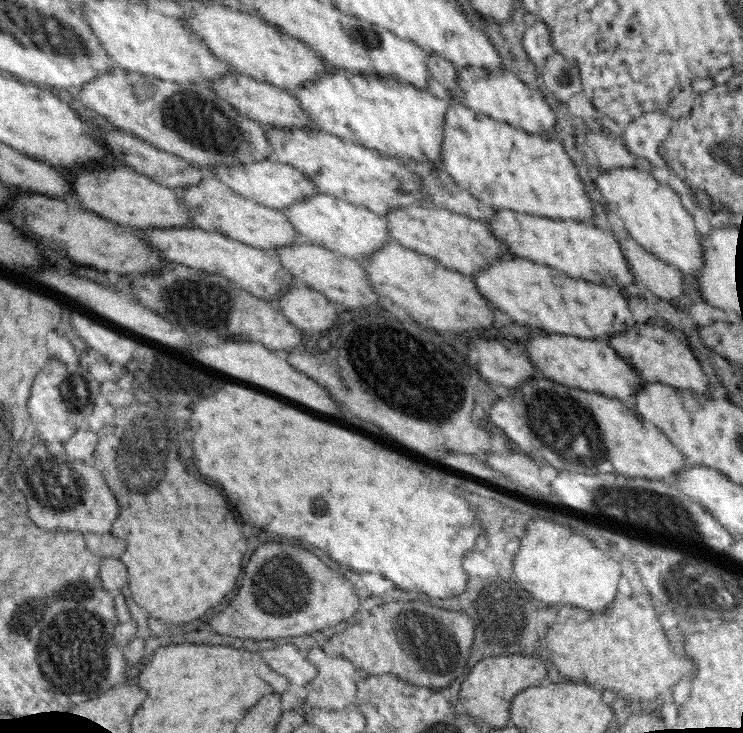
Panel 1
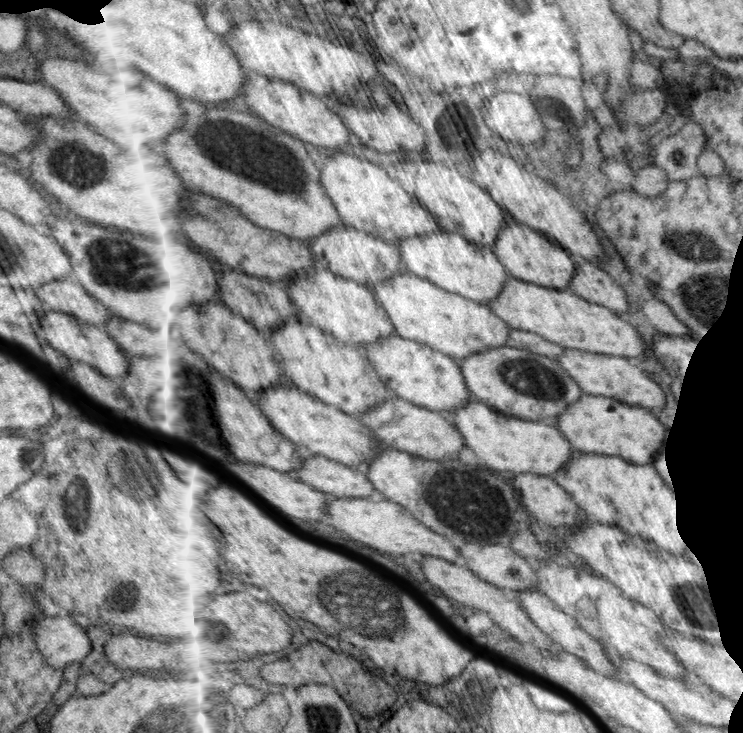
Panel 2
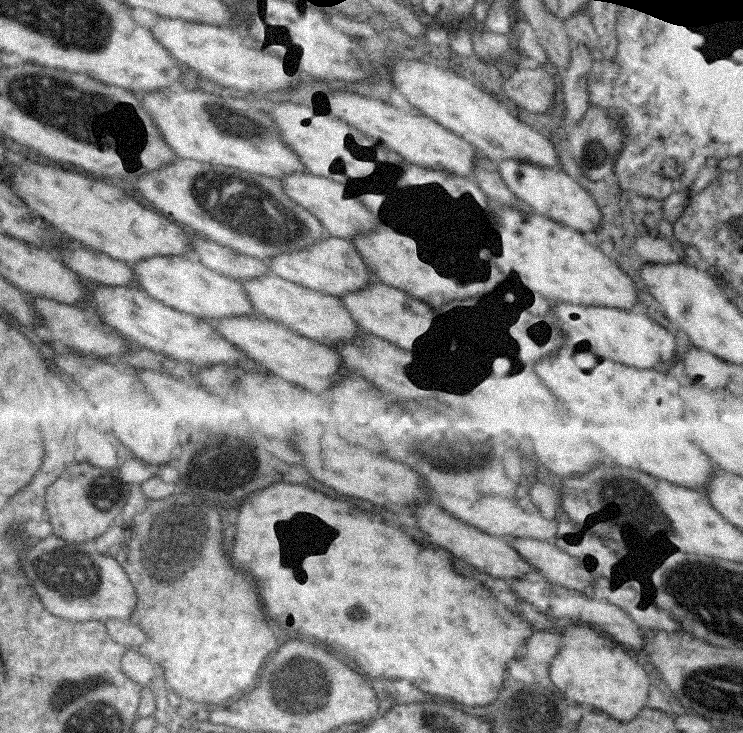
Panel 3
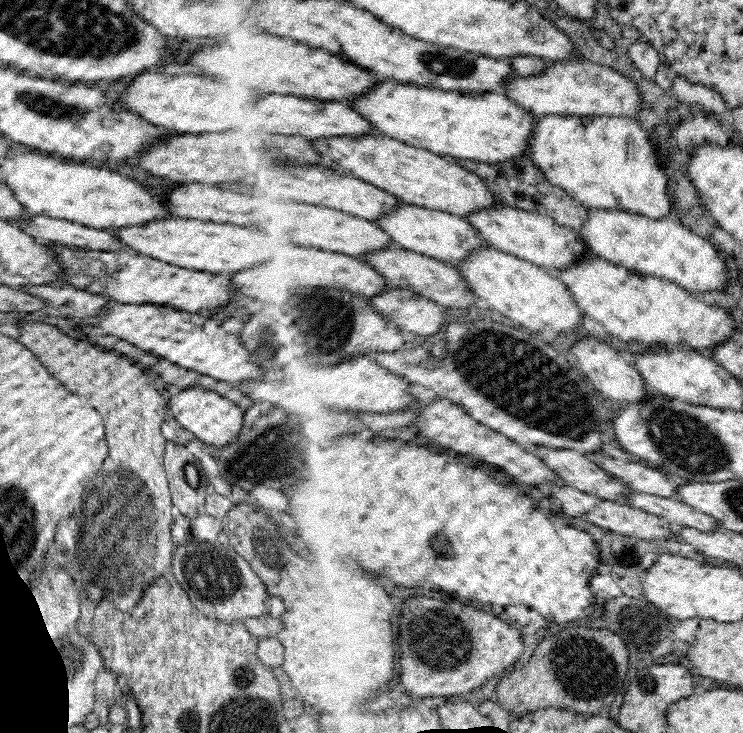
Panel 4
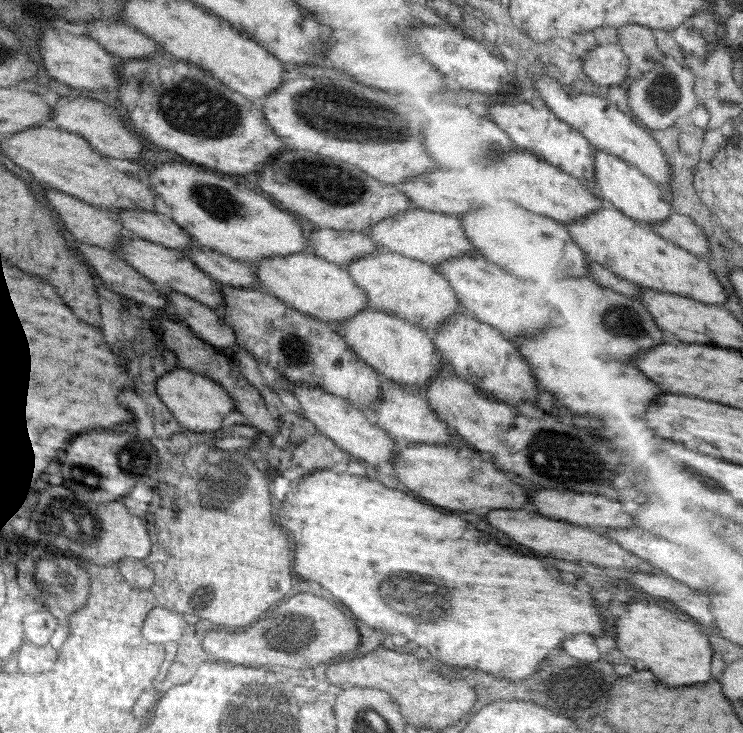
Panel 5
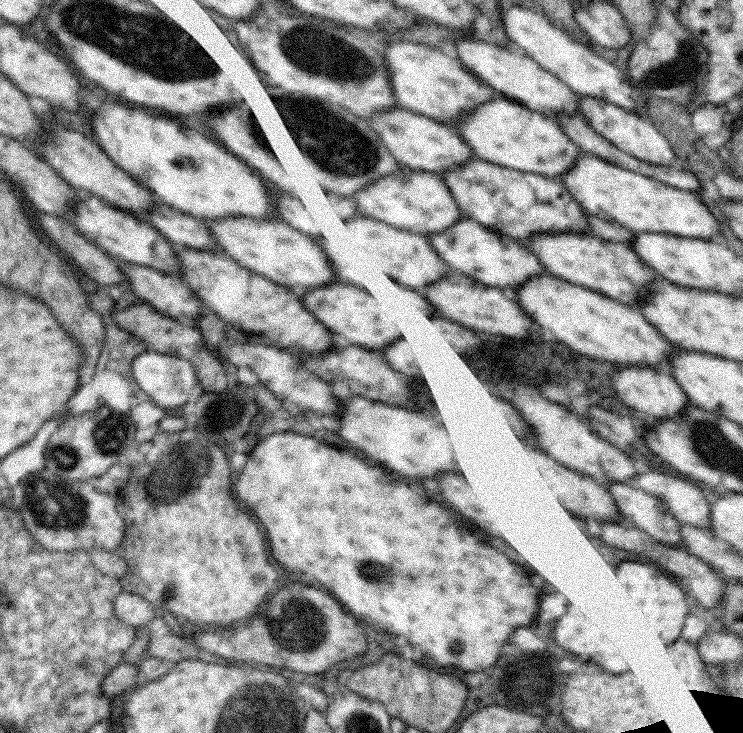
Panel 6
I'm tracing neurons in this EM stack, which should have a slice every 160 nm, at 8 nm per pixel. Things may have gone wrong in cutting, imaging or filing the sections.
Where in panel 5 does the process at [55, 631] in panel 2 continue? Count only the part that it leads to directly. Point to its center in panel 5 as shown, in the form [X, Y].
[160, 626]

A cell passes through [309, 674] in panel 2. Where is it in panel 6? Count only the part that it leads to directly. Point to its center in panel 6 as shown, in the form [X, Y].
[407, 689]

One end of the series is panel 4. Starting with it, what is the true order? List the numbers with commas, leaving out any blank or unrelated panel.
4, 1, 3, 6, 5, 2

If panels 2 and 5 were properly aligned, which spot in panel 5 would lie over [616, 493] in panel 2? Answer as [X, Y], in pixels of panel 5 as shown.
[729, 442]

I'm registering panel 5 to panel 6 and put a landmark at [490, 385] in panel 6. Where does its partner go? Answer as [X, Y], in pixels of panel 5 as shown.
[459, 442]

